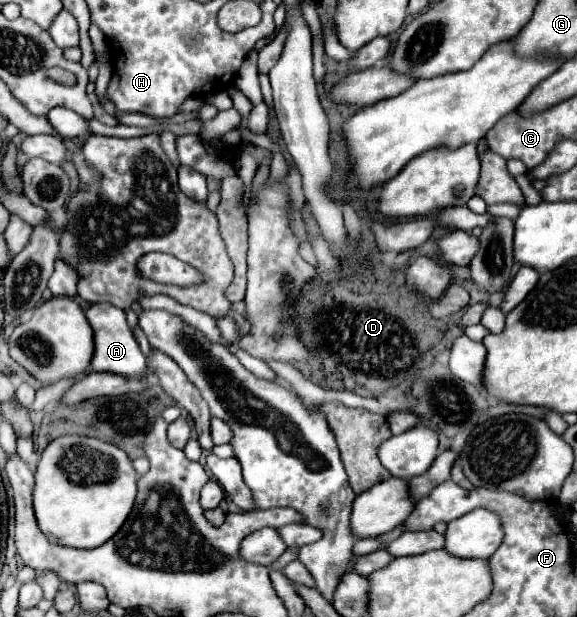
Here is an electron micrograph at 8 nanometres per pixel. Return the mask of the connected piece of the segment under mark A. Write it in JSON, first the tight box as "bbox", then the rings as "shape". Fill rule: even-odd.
{"bbox":[85,302,149,378],"shape":[[[97,302],[97,304],[91,304],[91,308],[85,314],[95,332],[95,354],[91,360],[91,370],[93,372],[111,372],[111,374],[119,374],[123,378],[145,378],[147,370],[149,370],[147,360],[125,320],[125,312],[113,304]]]}

